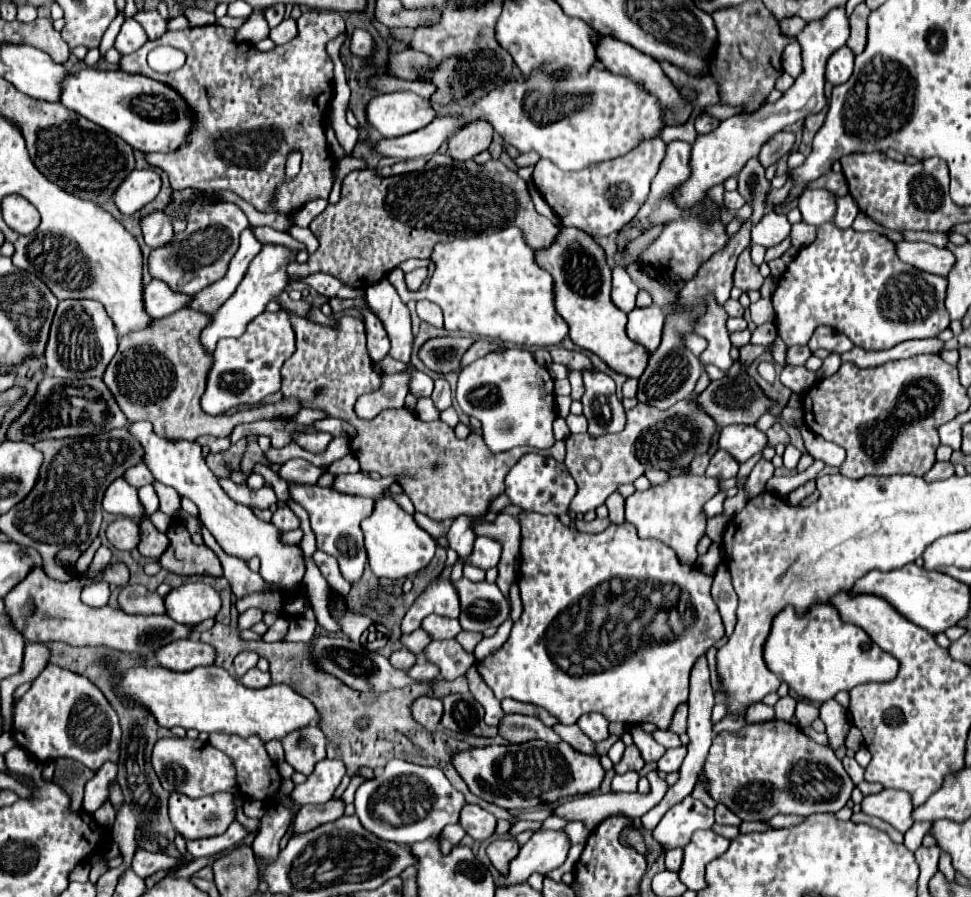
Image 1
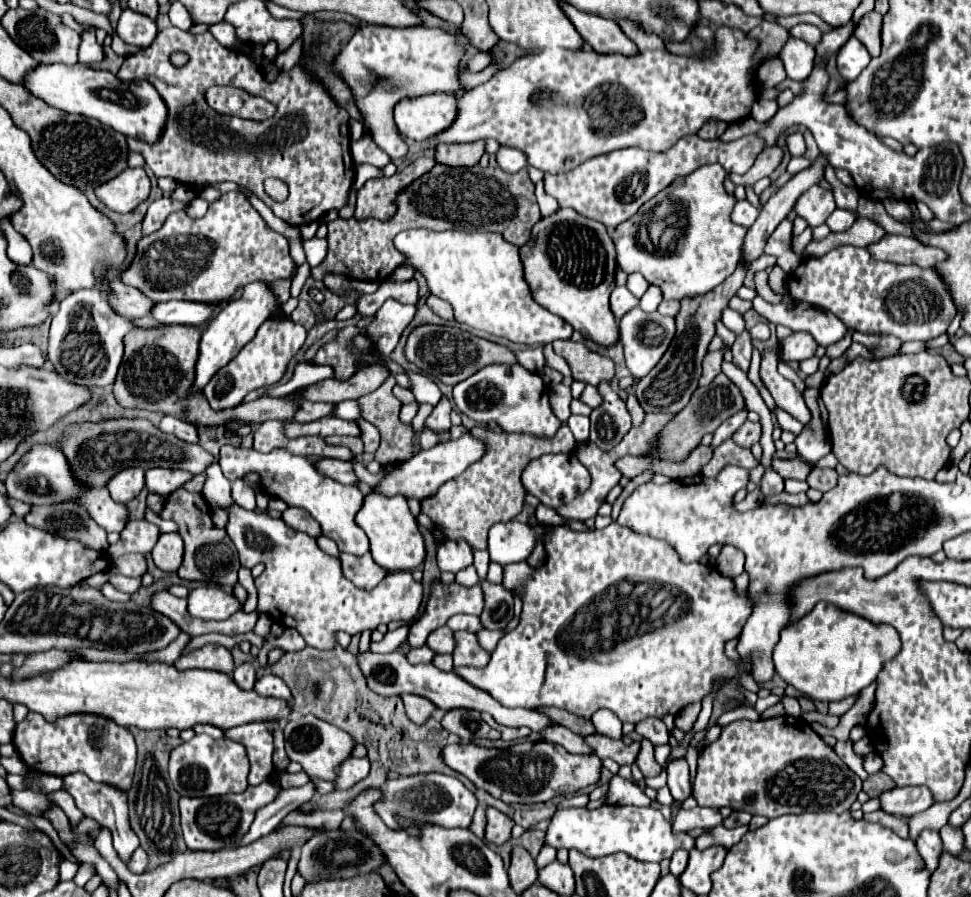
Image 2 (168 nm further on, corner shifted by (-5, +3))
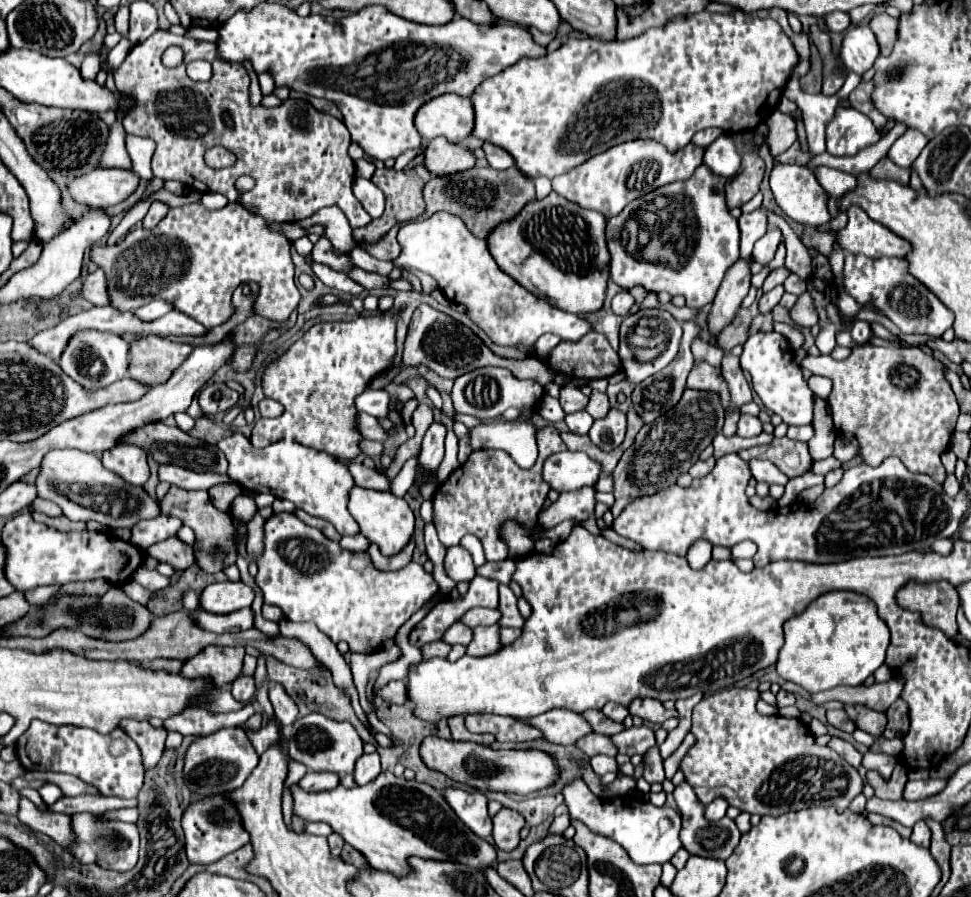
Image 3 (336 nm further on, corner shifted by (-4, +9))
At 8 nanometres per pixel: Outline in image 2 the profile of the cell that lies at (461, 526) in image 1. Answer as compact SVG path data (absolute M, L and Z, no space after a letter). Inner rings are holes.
M446 540L438 546L438 566L442 572L460 572L472 564L472 548L464 540Z

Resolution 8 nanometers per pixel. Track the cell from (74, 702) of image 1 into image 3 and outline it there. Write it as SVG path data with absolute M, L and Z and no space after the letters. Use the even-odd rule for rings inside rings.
M33 720L25 734L19 736L17 744L17 758L25 770L53 770L63 774L73 774L93 786L99 788L103 796L117 796L117 798L135 798L143 786L143 760L139 746L121 730L115 728L111 734L103 736L91 728L79 726L51 726L41 720ZM111 738L125 738L127 752L121 756L111 756L107 744Z

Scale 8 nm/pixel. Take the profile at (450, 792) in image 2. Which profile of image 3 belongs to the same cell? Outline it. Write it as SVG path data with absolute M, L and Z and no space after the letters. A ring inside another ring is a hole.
M447 786L439 792L447 800L447 804L455 810L459 820L465 826L469 826L475 834L479 834L479 838L487 838L491 834L493 826L487 814L487 798L483 792L479 790L467 792L463 788L453 788L453 786Z

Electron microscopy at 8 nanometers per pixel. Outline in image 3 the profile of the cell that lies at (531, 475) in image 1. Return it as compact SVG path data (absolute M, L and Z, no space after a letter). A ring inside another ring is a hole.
M557 452L543 464L543 480L557 492L573 492L583 486L591 486L599 476L599 464L585 452Z

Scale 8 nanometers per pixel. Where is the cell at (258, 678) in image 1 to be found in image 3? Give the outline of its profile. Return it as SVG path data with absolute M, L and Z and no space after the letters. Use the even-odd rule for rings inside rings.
M271 684L269 686L269 700L273 704L275 716L281 720L281 724L285 728L289 728L291 722L295 722L295 718L297 718L297 706L289 698L289 694L283 690L281 684Z

